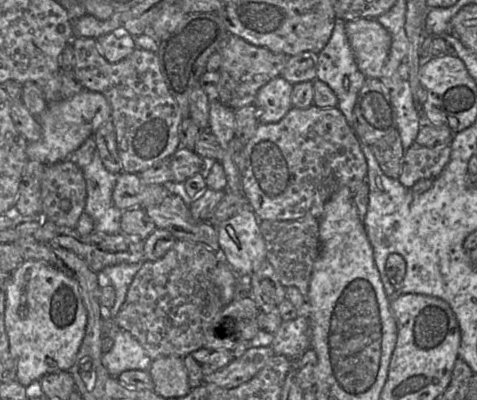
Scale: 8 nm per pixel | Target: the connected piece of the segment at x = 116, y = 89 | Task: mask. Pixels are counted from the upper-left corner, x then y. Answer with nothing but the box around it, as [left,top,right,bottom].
[70,37,182,174]

